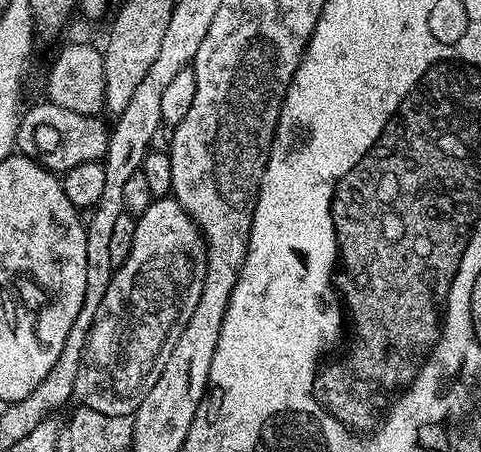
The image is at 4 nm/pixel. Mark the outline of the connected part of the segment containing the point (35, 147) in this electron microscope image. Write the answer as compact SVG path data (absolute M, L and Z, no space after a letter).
M48 101L33 106L20 116L16 148L54 173L64 173L82 162L102 160L107 153L110 128L100 116L64 109Z

